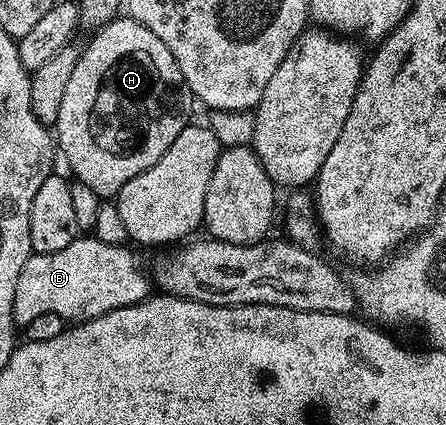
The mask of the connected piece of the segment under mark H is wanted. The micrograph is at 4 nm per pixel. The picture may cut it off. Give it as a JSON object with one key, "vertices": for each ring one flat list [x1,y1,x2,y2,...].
{"vertices":[[119,17,113,19,111,23,105,23,102,27,97,28,91,35,94,36,91,37,90,44,85,44,82,47,82,55,76,61,76,69,72,72,68,86,64,89,64,98,60,101,60,117,56,124,56,147,61,158,62,155,66,158,66,163,70,166,71,173,75,175,73,178,77,182,92,189,92,193,96,193,99,197,114,197,125,183,132,181,132,177,144,173,144,169,156,165,156,161,160,161,160,157,164,157,168,145,172,145,172,141,176,141,178,134,188,125,189,119,186,118,190,115,192,99,188,94,184,77,180,73,180,65,176,65,168,45,164,45,164,41,160,41,160,37,156,37,156,33,152,33,152,29,140,25,132,18]]}

